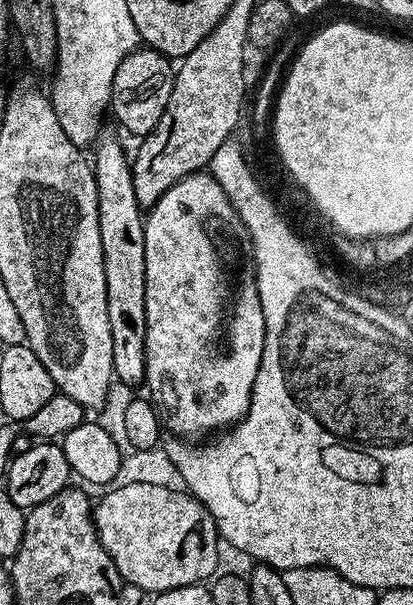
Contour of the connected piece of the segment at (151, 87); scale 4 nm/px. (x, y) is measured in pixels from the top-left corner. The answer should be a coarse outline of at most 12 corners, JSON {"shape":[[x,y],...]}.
{"shape":[[136,47],[117,66],[109,112],[135,138],[169,102],[175,68]]}

